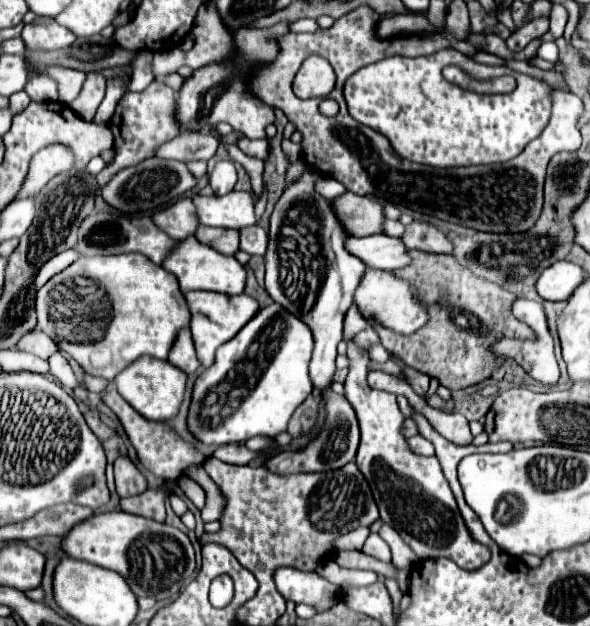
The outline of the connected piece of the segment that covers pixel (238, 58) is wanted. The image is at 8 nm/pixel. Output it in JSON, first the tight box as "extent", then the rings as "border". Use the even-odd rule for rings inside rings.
{"extent":[176,21,290,139],"border":[[[280,21],[272,27],[246,27],[234,37],[234,61],[232,63],[210,63],[194,71],[184,79],[182,89],[176,95],[176,121],[182,133],[210,133],[218,123],[230,123],[248,139],[264,139],[266,127],[276,121],[274,109],[250,93],[250,79],[254,73],[276,61],[278,57],[278,37],[290,33],[290,23]]]}

